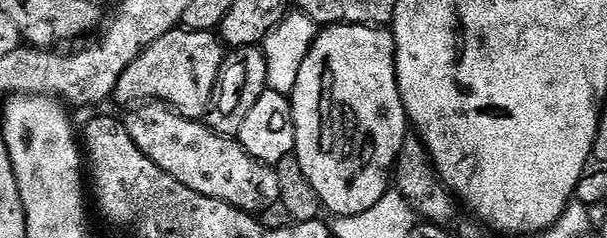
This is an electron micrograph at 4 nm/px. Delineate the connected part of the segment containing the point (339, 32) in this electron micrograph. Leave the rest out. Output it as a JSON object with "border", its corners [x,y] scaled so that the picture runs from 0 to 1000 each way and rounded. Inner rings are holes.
{"border":[[[549,105],[534,118],[521,151],[509,231],[502,231],[502,265],[496,265],[496,315],[489,315],[489,366],[478,391],[479,462],[486,504],[486,639],[484,660],[496,685],[496,718],[502,718],[502,752],[522,803],[527,866],[539,878],[552,912],[595,903],[595,887],[608,887],[614,853],[621,853],[641,803],[641,748],[646,739],[651,672],[664,613],[664,588],[674,571],[671,471],[661,416],[661,382],[654,349],[651,294],[651,147],[643,118],[613,113],[610,105]]]}

